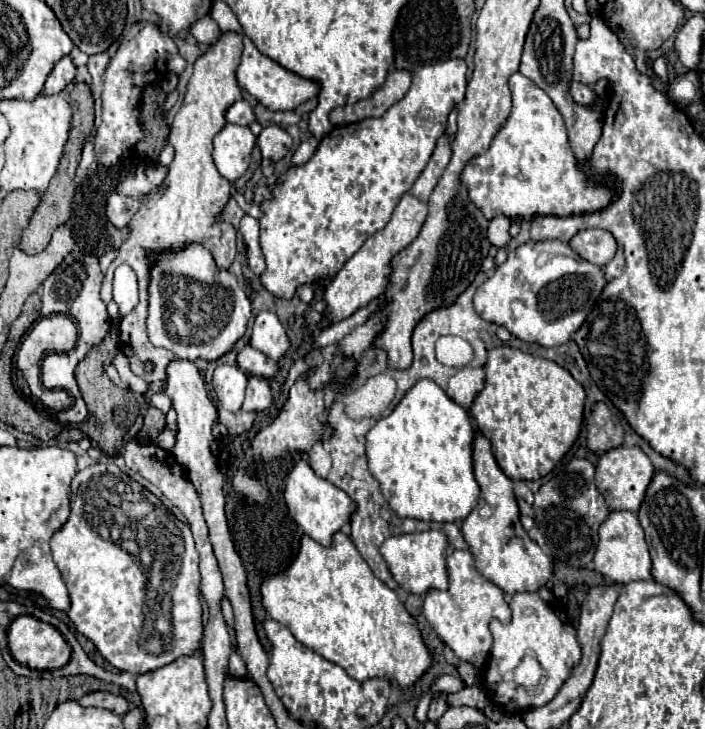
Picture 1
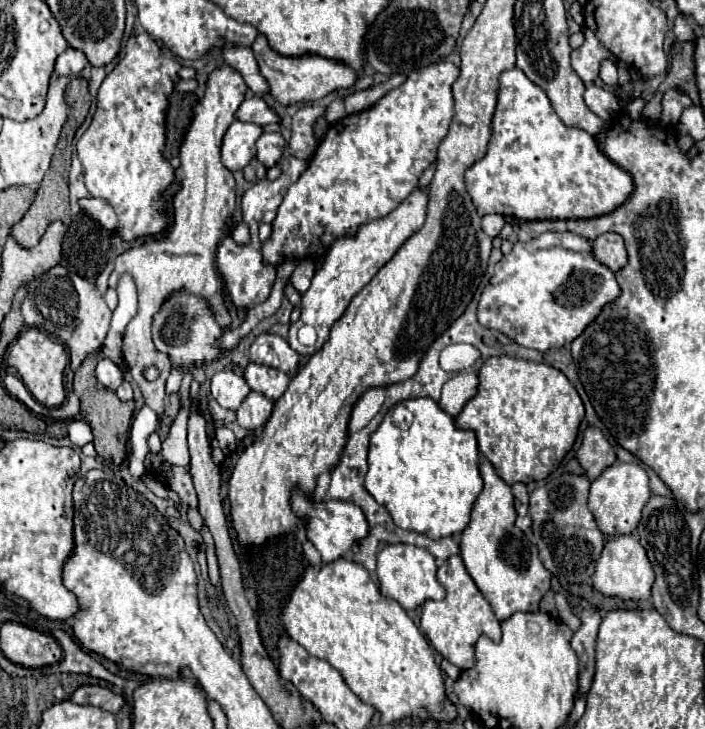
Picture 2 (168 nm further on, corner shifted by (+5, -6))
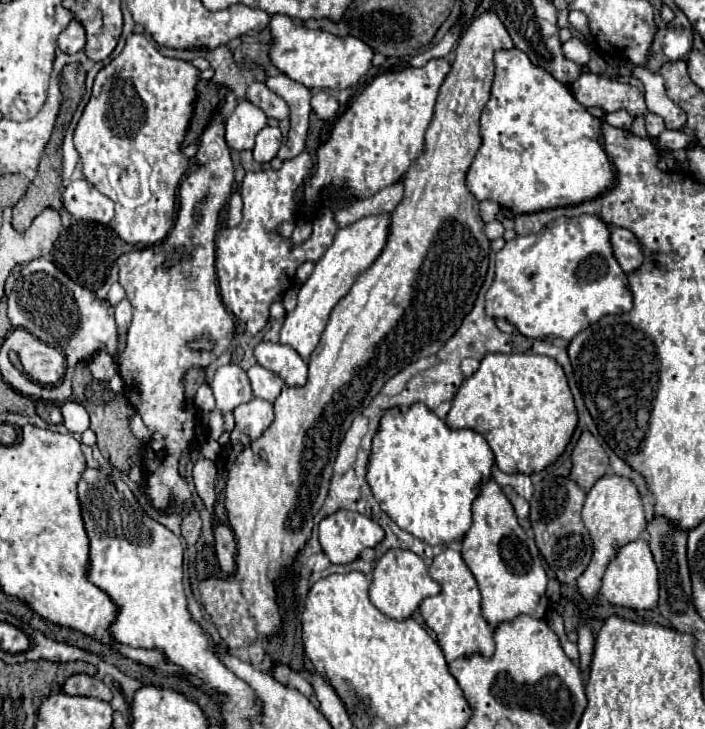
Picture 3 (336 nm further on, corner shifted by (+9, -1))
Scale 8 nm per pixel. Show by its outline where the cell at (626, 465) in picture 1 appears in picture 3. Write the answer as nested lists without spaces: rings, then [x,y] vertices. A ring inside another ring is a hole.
[[[617,474],[603,476],[593,484],[593,488],[587,492],[587,500],[585,500],[581,516],[593,538],[593,560],[591,560],[589,568],[579,576],[577,586],[579,586],[579,592],[583,594],[583,598],[587,598],[589,602],[597,602],[603,570],[607,568],[611,554],[615,554],[615,550],[619,550],[619,546],[623,546],[623,542],[631,542],[631,540],[639,538],[639,534],[643,532],[643,526],[647,524],[647,518],[645,518],[643,500],[641,500],[637,486],[629,478],[617,476]]]

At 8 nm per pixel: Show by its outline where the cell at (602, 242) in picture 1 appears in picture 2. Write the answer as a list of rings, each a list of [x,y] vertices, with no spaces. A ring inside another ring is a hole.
[[[603,233],[593,241],[595,257],[611,271],[619,271],[627,265],[627,251],[619,233]]]

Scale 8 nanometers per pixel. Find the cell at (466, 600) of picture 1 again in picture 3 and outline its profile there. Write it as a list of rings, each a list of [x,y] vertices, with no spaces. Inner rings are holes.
[[[445,548],[441,554],[437,554],[433,558],[433,564],[429,566],[429,576],[441,584],[441,592],[435,598],[425,598],[419,606],[419,610],[421,610],[421,616],[427,622],[427,626],[437,634],[437,642],[439,642],[447,662],[473,654],[475,650],[491,656],[495,650],[493,628],[481,616],[481,594],[479,594],[473,574],[469,572],[461,554],[453,548]]]

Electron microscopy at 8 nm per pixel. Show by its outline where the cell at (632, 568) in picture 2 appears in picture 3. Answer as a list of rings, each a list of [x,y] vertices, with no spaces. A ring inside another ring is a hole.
[[[641,538],[627,542],[621,546],[613,560],[609,562],[603,580],[601,580],[601,596],[617,606],[627,606],[633,610],[649,610],[655,608],[655,602],[659,598],[659,584],[657,584],[657,566],[651,558],[651,550],[647,542]]]

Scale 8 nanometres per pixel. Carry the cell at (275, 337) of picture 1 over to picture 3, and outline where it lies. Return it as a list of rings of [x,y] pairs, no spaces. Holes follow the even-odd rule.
[[[259,342],[255,358],[261,366],[275,372],[287,386],[303,386],[307,382],[307,362],[291,348],[279,342]]]

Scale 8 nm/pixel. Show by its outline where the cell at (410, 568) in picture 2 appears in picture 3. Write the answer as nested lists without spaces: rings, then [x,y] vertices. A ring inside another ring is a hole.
[[[395,548],[395,550],[385,552],[379,558],[379,562],[373,570],[373,582],[369,588],[369,598],[385,616],[395,618],[395,620],[405,620],[419,608],[423,598],[435,596],[435,594],[439,594],[439,590],[441,590],[441,586],[429,576],[427,564],[423,562],[421,556],[417,556],[411,550]]]

